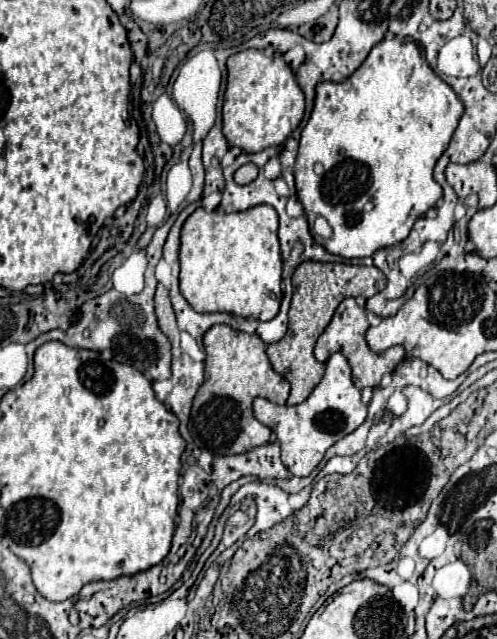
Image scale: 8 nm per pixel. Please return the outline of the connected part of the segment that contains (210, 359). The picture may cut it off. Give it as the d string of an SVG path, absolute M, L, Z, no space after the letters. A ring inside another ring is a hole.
M214 324L204 334L206 380L200 386L190 414L190 434L198 448L214 456L244 454L270 440L270 428L252 414L252 400L262 396L276 404L286 404L290 384L272 370L266 356L266 344L258 336L238 334L226 324Z

